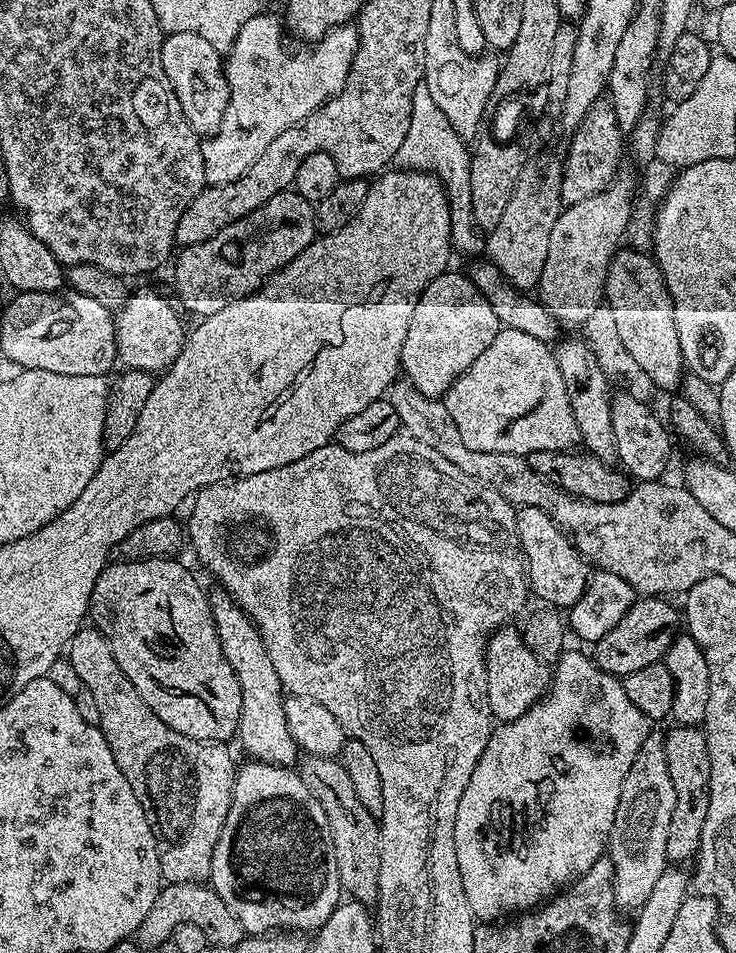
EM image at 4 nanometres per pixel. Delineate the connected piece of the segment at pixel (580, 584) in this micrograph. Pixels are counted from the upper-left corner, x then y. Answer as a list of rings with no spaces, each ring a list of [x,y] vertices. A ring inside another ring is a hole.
[[[538,506],[516,508],[516,525],[520,550],[524,554],[524,566],[528,577],[528,586],[533,597],[541,596],[545,605],[557,610],[567,610],[582,598],[588,585],[590,565],[571,540]]]

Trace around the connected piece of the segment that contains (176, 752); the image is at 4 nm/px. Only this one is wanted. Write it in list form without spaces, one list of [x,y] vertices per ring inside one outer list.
[[[85,626],[77,632],[76,637],[67,645],[66,660],[67,656],[69,662],[72,663],[73,674],[84,683],[81,684],[83,691],[94,694],[94,703],[98,705],[98,718],[100,719],[98,727],[100,732],[106,738],[106,742],[114,754],[114,762],[118,762],[118,766],[122,770],[126,782],[130,782],[130,790],[134,790],[134,798],[138,798],[138,802],[142,802],[142,810],[146,810],[146,818],[154,830],[161,877],[169,884],[177,884],[178,882],[205,883],[212,875],[214,846],[218,846],[218,838],[222,834],[222,826],[226,822],[226,814],[230,810],[232,791],[234,790],[234,782],[236,781],[237,761],[232,761],[232,756],[224,749],[227,747],[223,743],[186,738],[182,734],[178,734],[178,730],[170,730],[170,726],[166,726],[166,722],[162,722],[162,718],[158,718],[158,714],[154,714],[154,710],[150,710],[150,706],[146,706],[146,702],[142,702],[142,694],[138,694],[138,690],[134,690],[134,682],[130,682],[130,678],[126,678],[126,674],[122,674],[122,666],[118,666],[118,662],[110,650],[110,642],[106,642],[106,638],[95,626]]]

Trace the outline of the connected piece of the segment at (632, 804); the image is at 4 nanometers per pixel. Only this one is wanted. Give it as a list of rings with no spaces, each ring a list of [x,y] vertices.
[[[650,734],[642,742],[630,774],[622,782],[612,834],[606,845],[606,858],[614,870],[612,881],[617,909],[640,909],[646,898],[650,898],[654,882],[669,867],[666,833],[670,831],[670,814],[674,814],[674,782],[670,782],[670,766],[666,766],[664,736]]]

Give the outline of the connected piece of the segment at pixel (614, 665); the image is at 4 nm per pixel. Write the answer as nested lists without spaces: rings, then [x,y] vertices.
[[[645,596],[637,598],[622,614],[622,622],[610,630],[602,639],[595,641],[594,650],[590,655],[603,672],[608,672],[611,676],[623,678],[634,674],[634,670],[642,670],[642,666],[650,666],[663,661],[664,655],[668,652],[668,647],[678,635],[676,623],[681,623],[682,616],[671,604],[671,599],[659,596]]]

